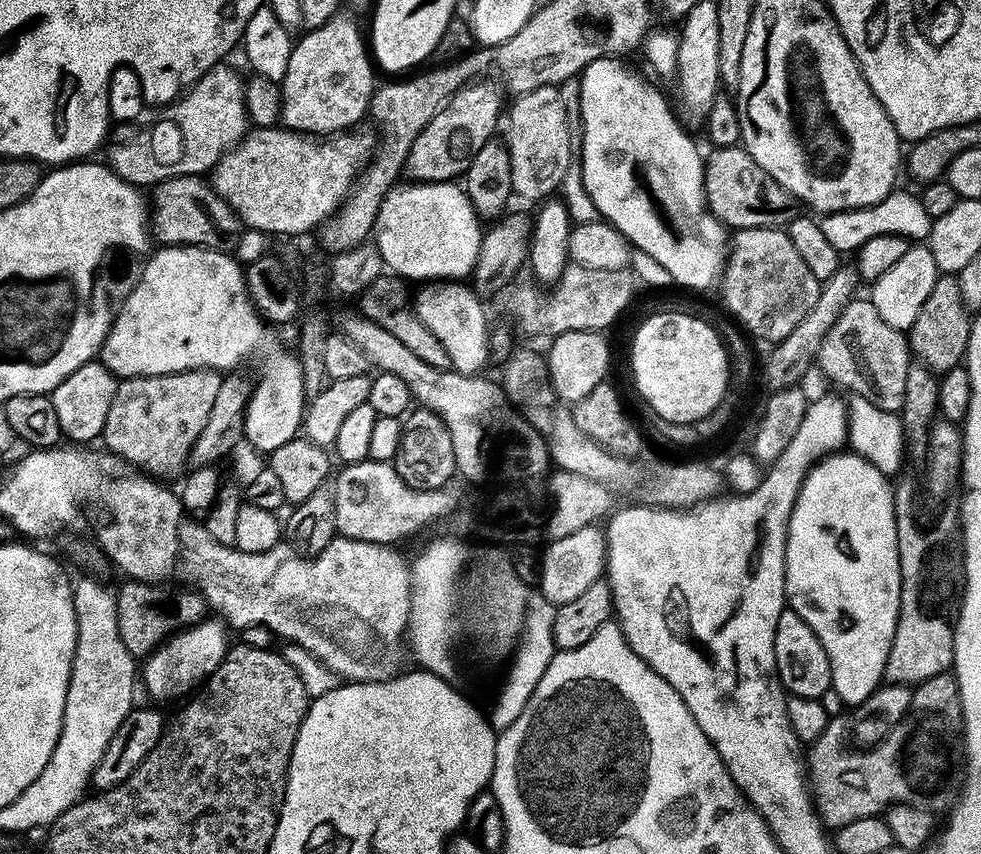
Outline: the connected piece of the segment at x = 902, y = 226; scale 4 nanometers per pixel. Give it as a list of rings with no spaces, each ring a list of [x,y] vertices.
[[[893,190],[882,202],[872,204],[868,208],[851,208],[846,212],[829,212],[820,220],[822,234],[826,234],[830,246],[841,254],[855,253],[870,238],[878,238],[882,234],[900,236],[909,242],[927,241],[931,232],[931,223],[919,224],[919,220],[926,217],[926,210],[922,207],[919,195],[911,196],[908,192]]]

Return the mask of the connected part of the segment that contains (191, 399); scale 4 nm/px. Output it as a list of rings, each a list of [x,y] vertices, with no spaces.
[[[195,368],[189,372],[171,372],[161,376],[129,376],[116,385],[114,402],[110,402],[110,414],[106,414],[106,426],[102,443],[116,456],[137,464],[152,478],[176,476],[189,463],[192,447],[198,441],[202,428],[207,424],[214,398],[218,394],[222,376],[210,368]]]

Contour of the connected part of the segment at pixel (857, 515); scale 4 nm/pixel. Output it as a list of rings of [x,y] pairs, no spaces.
[[[844,450],[839,454],[825,456],[823,460],[812,465],[808,477],[796,499],[792,517],[788,523],[788,545],[786,546],[786,562],[784,563],[784,595],[786,604],[791,611],[797,612],[814,630],[814,634],[822,642],[826,650],[826,658],[832,671],[832,689],[842,698],[845,706],[859,706],[870,698],[873,691],[879,688],[884,680],[886,658],[890,654],[890,646],[894,638],[896,623],[900,617],[900,555],[898,554],[898,534],[896,533],[896,502],[894,488],[889,477],[883,476],[877,468],[870,466],[862,457]]]

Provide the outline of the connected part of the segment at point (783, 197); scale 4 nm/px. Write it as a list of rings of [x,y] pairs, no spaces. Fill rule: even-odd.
[[[742,146],[712,148],[709,153],[704,162],[704,201],[725,229],[784,228],[797,216],[797,201]]]

